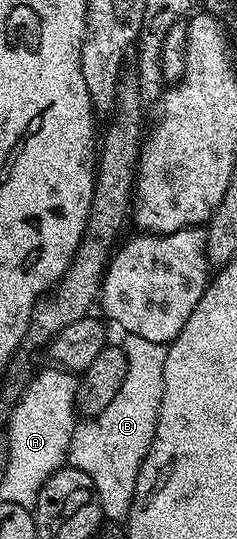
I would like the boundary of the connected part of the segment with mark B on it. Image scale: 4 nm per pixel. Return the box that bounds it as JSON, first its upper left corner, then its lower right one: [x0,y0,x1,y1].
[67,336,168,522]

